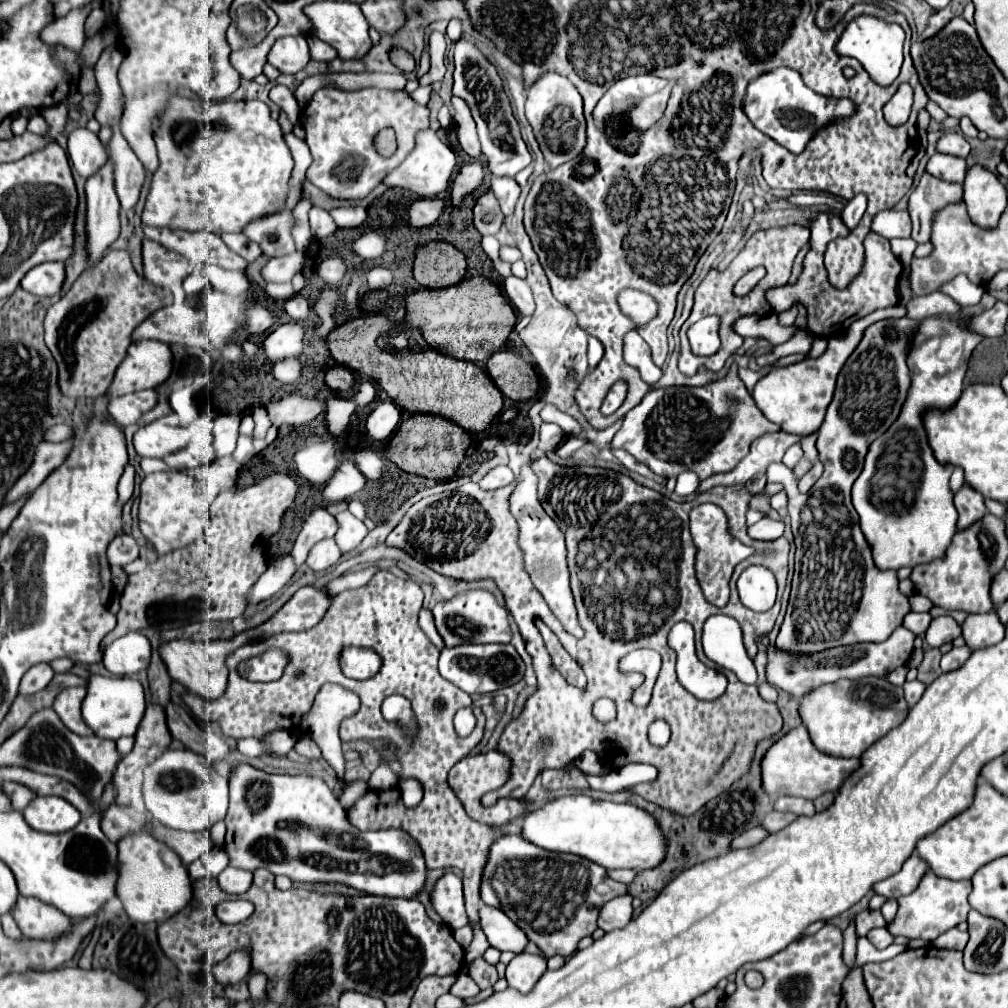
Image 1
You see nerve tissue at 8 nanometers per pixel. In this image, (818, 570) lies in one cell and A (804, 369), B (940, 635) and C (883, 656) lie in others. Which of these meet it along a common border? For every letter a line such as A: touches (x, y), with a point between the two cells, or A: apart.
A: touches (847, 359)
B: apart
C: touches (836, 646)

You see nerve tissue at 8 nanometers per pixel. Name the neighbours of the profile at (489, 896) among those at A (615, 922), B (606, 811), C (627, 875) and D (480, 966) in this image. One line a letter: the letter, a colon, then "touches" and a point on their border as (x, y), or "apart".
A: touches (604, 904)
B: touches (562, 852)
C: touches (613, 879)
D: apart

